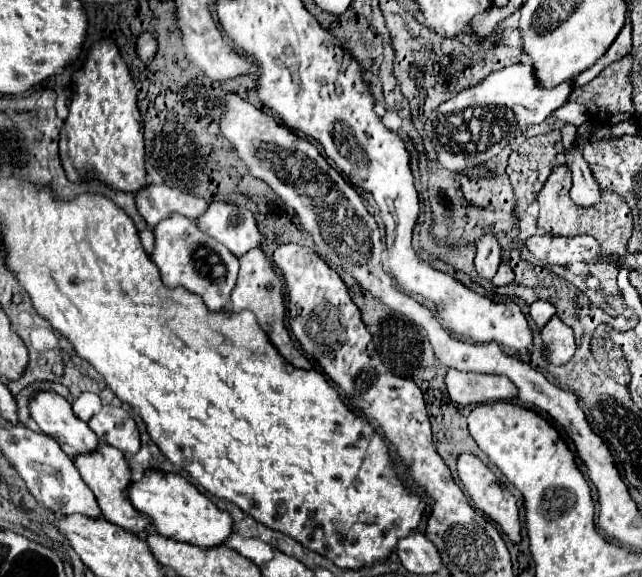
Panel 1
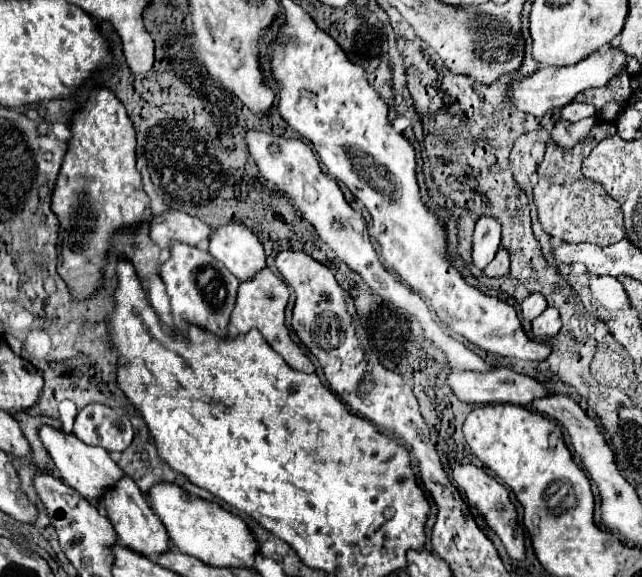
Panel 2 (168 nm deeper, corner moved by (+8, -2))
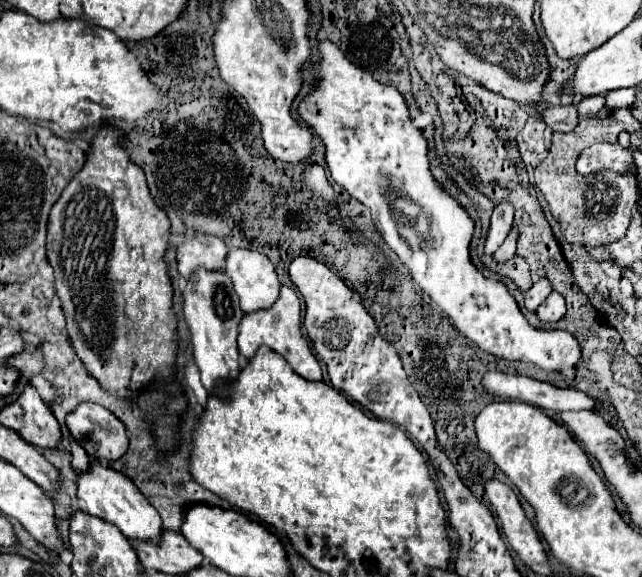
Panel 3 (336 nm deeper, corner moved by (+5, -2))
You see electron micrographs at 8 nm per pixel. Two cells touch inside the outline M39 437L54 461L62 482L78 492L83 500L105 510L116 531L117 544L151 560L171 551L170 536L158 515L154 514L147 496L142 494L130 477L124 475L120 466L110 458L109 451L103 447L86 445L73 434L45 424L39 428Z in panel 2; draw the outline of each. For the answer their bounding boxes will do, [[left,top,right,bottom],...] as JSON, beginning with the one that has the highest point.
[[39,424,124,508],[102,475,171,560]]

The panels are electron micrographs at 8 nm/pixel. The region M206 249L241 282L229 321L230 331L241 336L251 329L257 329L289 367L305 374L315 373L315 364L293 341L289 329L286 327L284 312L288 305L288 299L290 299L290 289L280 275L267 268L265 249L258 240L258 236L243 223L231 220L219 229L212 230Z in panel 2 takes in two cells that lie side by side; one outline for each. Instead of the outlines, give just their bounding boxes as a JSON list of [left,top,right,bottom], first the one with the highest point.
[[207,220,267,281],[229,268,315,373]]

